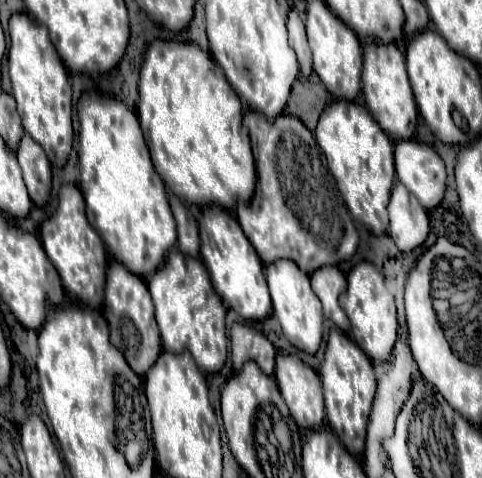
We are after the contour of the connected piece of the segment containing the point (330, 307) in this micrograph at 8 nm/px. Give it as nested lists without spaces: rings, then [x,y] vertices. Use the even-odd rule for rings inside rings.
[[[328,265],[328,269],[316,269],[310,281],[312,281],[314,293],[320,297],[324,305],[324,313],[336,323],[336,327],[348,333],[350,331],[348,315],[340,307],[340,295],[344,293],[344,285],[346,285],[344,273],[336,265]]]

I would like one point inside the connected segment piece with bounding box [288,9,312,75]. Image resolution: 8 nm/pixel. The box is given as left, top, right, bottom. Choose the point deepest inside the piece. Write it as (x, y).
(296, 30)

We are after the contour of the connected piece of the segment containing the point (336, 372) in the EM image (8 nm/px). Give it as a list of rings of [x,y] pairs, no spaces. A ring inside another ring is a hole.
[[[332,329],[326,345],[324,363],[320,367],[320,379],[324,385],[326,417],[332,431],[340,437],[340,441],[346,445],[346,449],[352,455],[360,455],[364,451],[368,415],[376,393],[376,377],[374,377],[372,361],[364,357],[364,351],[344,331]]]

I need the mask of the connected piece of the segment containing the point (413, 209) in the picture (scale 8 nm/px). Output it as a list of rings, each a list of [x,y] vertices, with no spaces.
[[[400,183],[392,187],[388,215],[388,233],[400,251],[412,251],[426,241],[430,231],[428,213],[420,201],[416,201],[416,197],[412,197],[412,193],[408,193],[408,189],[404,189]]]

